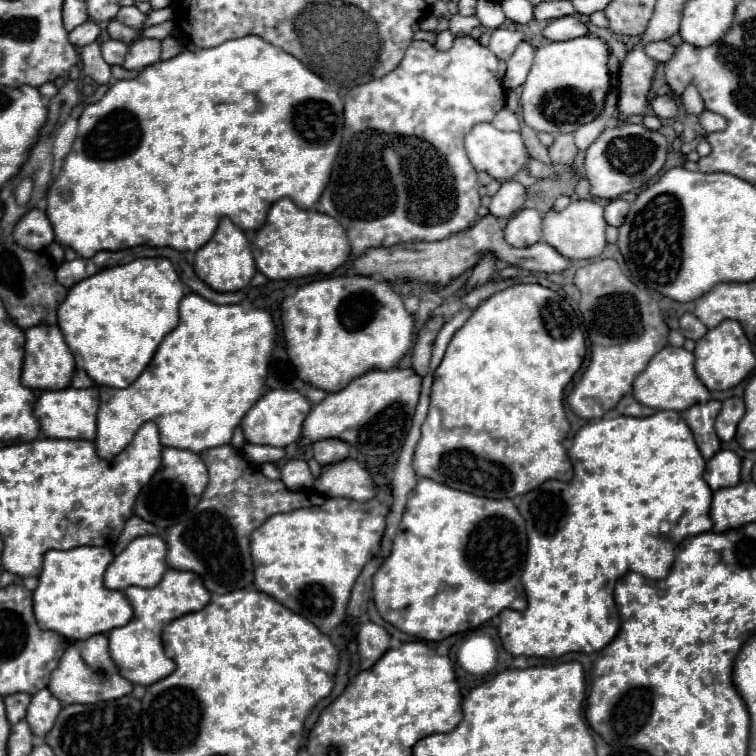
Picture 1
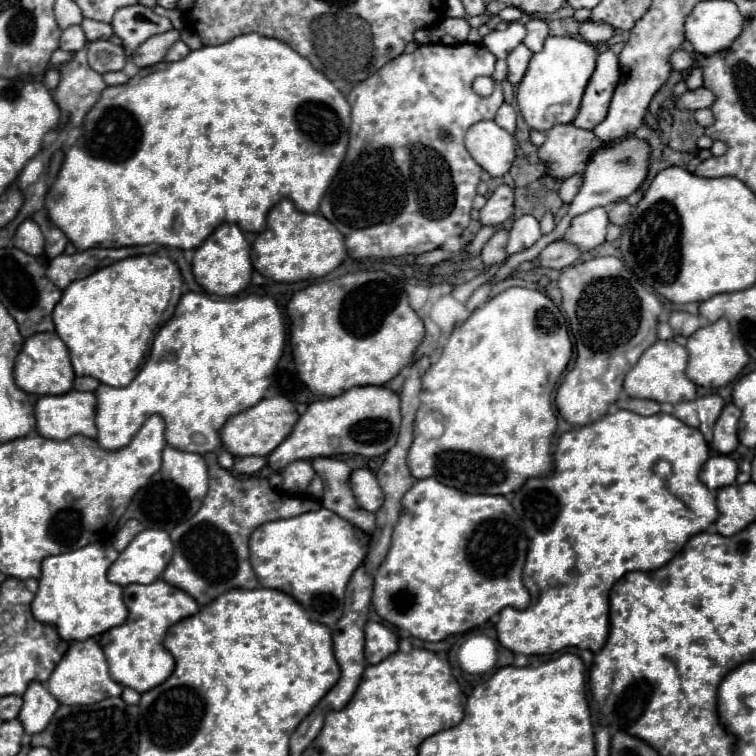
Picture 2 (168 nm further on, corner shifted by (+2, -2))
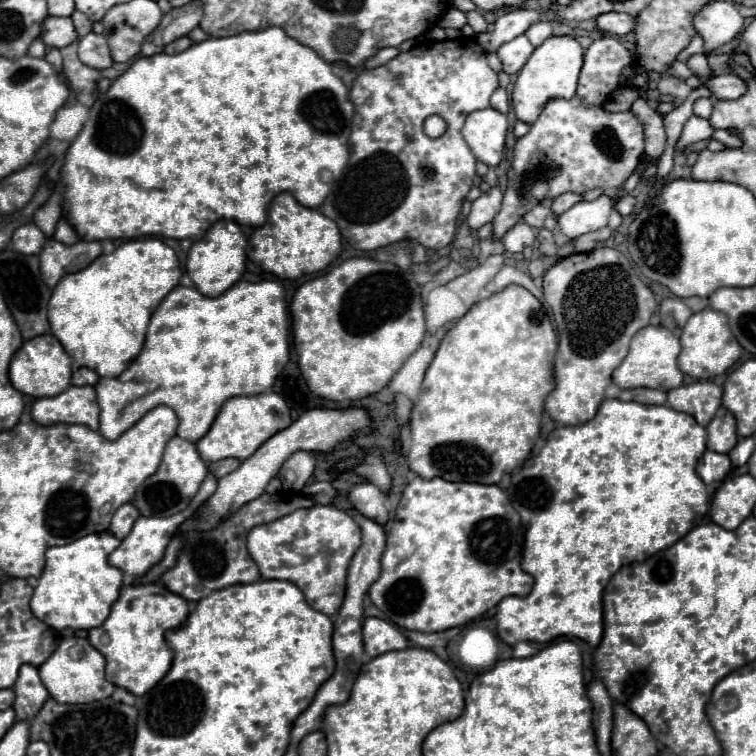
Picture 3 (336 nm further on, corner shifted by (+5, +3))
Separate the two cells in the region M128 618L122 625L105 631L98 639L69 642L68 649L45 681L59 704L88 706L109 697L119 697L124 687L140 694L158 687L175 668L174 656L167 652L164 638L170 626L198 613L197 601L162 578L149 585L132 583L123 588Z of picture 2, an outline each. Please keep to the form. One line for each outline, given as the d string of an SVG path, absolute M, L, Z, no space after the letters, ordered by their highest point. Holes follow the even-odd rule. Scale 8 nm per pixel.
M162 578L149 585L132 583L123 588L123 600L128 608L128 618L122 625L112 627L98 637L98 642L108 662L109 675L119 685L140 694L158 687L170 677L175 668L174 656L167 652L164 638L170 626L198 613L197 601L182 589L171 586Z
M95 638L69 642L66 653L45 684L59 704L69 706L93 705L109 697L119 697L123 692L123 687L110 677L106 656Z

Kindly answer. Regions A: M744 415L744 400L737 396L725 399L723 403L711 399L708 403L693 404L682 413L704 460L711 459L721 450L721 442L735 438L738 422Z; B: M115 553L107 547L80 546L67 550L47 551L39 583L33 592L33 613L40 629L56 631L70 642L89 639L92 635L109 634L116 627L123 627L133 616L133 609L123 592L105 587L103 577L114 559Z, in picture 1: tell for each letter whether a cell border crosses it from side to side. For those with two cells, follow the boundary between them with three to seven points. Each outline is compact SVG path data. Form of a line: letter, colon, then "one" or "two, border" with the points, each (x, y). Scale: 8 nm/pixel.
A: two, border (722, 403), (714, 419), (714, 430), (721, 441)
B: one

